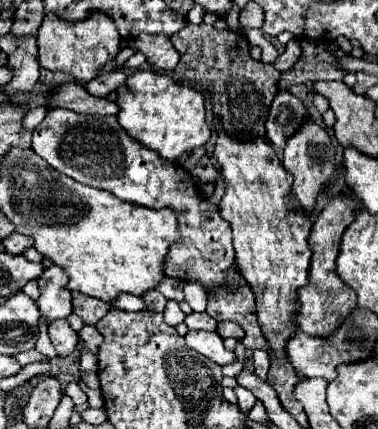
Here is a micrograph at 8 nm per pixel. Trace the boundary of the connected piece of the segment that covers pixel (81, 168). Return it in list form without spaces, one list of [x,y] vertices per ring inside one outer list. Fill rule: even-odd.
[[[50,109],[44,121],[32,131],[32,149],[56,171],[72,177],[78,183],[104,189],[114,193],[122,201],[130,201],[136,205],[144,205],[150,209],[162,209],[170,207],[178,217],[178,243],[174,243],[164,259],[164,273],[168,277],[176,277],[182,281],[202,281],[208,293],[212,293],[214,287],[224,285],[226,277],[224,271],[234,265],[234,249],[232,249],[232,229],[230,225],[220,217],[218,205],[212,205],[198,187],[192,183],[192,177],[188,171],[178,169],[176,163],[164,165],[164,161],[158,157],[156,151],[146,149],[144,145],[138,145],[132,137],[126,137],[126,131],[118,125],[118,119],[114,115],[80,115],[68,109]]]

